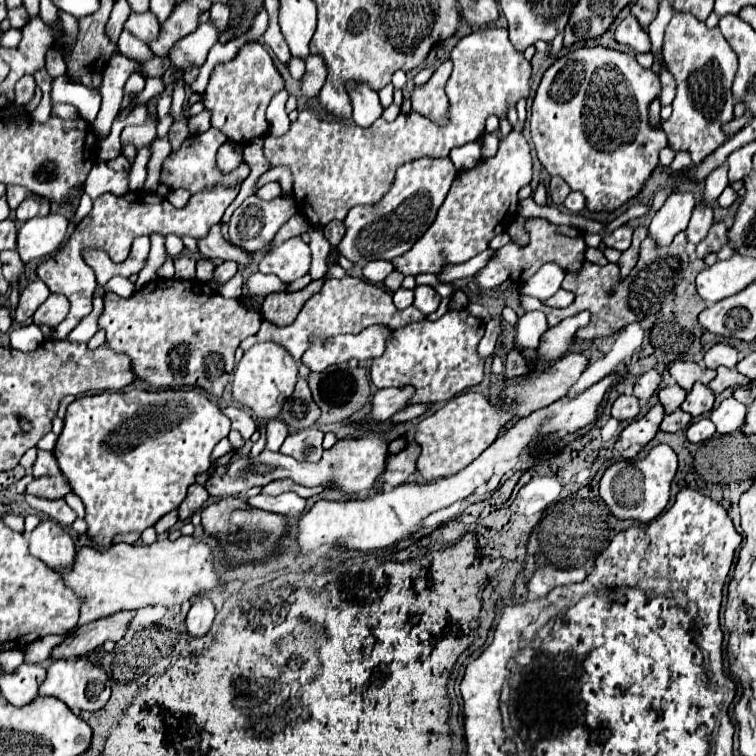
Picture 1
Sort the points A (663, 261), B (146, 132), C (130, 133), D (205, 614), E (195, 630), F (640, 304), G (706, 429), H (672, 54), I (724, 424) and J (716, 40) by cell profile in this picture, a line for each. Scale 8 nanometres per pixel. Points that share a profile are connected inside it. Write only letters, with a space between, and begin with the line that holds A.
A F
B C
D E
G
H J
I

